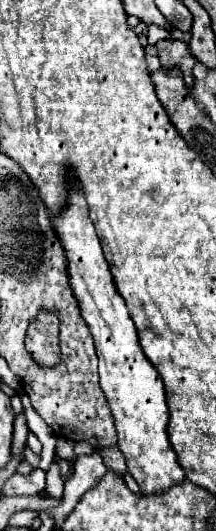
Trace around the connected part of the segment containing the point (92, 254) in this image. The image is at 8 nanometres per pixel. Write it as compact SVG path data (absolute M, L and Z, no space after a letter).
M79 181L71 185L67 205L57 217L51 219L51 225L57 231L57 239L61 239L61 247L65 249L73 297L77 297L77 303L81 305L81 317L93 333L99 357L101 389L115 417L117 447L125 455L127 469L131 477L139 483L141 493L161 493L185 479L185 473L177 463L177 455L167 435L169 411L165 403L163 381L139 345L135 323L123 297L115 287L113 275L103 257L103 249L95 233L93 221L89 219L87 201L81 193Z

